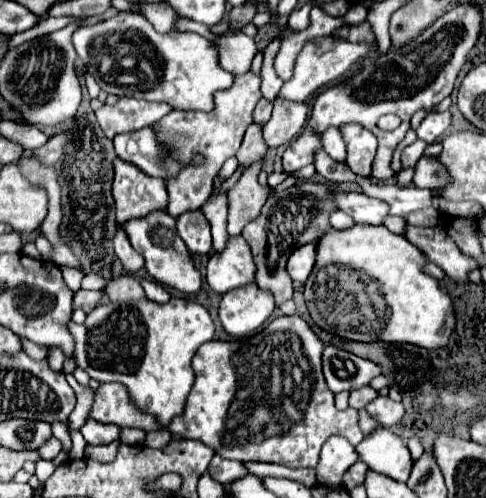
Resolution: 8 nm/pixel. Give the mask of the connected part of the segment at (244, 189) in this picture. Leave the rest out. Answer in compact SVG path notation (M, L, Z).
M265 160L253 164L249 170L245 170L239 178L239 182L227 192L229 194L229 224L227 232L231 236L239 236L245 224L259 216L269 186L259 186L257 174L262 169Z

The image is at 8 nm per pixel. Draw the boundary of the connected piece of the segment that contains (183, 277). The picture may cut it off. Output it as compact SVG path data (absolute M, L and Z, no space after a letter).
M165 210L161 212L149 212L149 216L133 218L125 222L125 234L131 242L131 246L143 254L145 258L145 268L147 272L157 278L161 284L185 292L185 294L195 294L201 288L201 274L195 270L191 256L187 252L187 246L183 240L177 236L177 218L169 216Z

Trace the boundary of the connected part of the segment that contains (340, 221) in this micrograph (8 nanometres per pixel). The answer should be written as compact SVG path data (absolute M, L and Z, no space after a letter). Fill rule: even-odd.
M333 212L333 214L329 216L329 226L331 226L331 228L343 230L343 228L349 228L349 226L353 226L353 224L355 224L353 218L351 218L349 214L345 214L345 212Z

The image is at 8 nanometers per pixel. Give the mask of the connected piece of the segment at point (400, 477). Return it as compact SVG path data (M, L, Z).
M377 428L355 450L367 466L377 466L381 474L391 476L397 482L407 482L413 468L411 454L403 440L387 428Z

